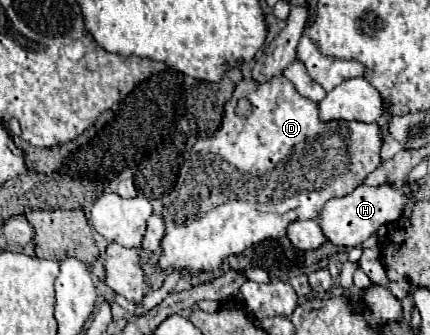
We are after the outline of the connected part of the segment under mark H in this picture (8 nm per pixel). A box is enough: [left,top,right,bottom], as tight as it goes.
[320,182,414,248]

